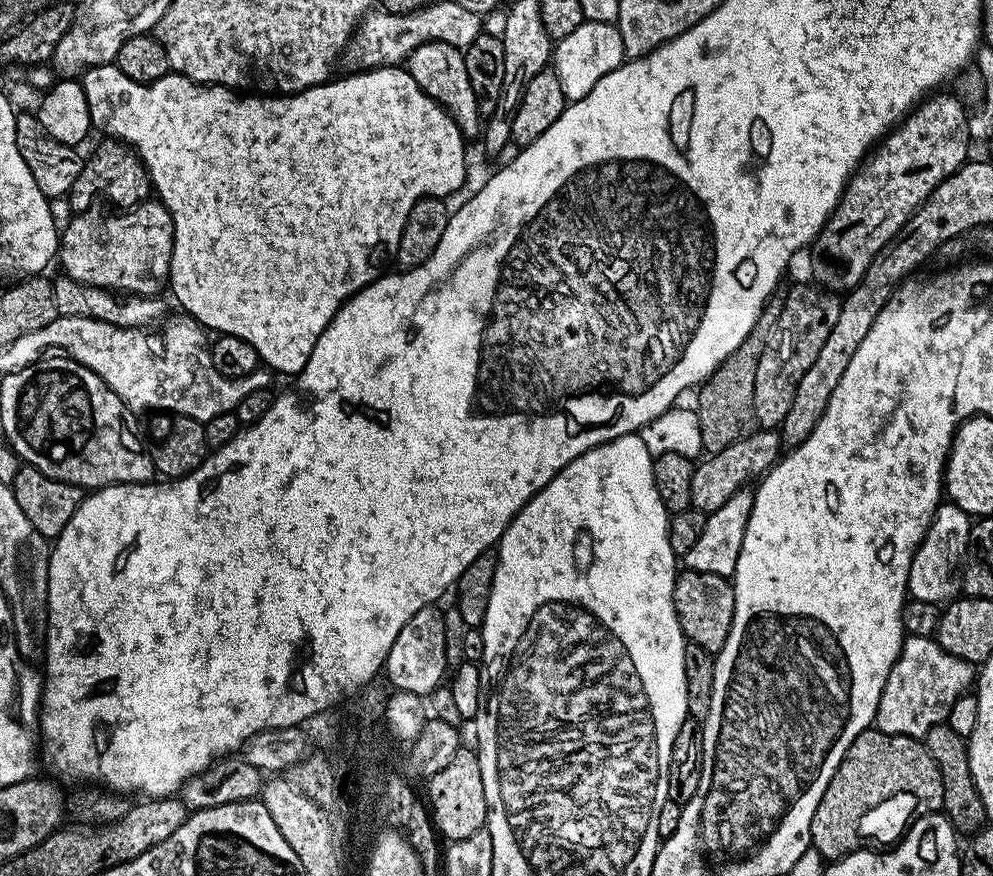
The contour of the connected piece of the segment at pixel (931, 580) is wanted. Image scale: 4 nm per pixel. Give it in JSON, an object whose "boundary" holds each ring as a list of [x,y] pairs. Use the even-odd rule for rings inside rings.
{"boundary":[[[941,502],[938,505],[924,535],[924,541],[920,543],[910,562],[908,595],[911,599],[943,605],[957,595],[958,577],[962,572],[964,553],[968,550],[968,535],[973,523],[973,517],[956,504]]]}

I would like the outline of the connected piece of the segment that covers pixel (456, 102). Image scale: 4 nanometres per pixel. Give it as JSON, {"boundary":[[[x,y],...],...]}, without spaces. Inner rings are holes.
{"boundary":[[[426,42],[415,48],[406,61],[406,71],[420,89],[432,101],[447,112],[465,138],[479,137],[482,132],[482,117],[478,110],[478,98],[474,98],[474,86],[470,86],[470,74],[466,74],[463,51],[446,42]]]}

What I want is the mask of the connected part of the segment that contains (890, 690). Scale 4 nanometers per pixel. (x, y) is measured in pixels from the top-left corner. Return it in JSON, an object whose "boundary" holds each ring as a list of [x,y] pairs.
{"boundary":[[[908,636],[900,648],[900,657],[886,678],[882,698],[878,702],[875,727],[891,736],[923,738],[935,724],[943,724],[950,706],[973,687],[974,668],[962,658],[954,658],[930,636]]]}

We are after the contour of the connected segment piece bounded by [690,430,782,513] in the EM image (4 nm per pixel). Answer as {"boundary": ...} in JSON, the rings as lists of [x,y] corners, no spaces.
{"boundary":[[[776,430],[751,432],[745,440],[734,442],[734,446],[726,446],[726,450],[705,455],[696,464],[694,478],[690,478],[692,507],[707,513],[718,510],[720,506],[729,501],[736,491],[750,482],[747,480],[755,481],[757,478],[763,477],[781,455],[780,433]]]}

